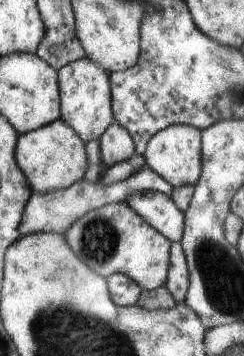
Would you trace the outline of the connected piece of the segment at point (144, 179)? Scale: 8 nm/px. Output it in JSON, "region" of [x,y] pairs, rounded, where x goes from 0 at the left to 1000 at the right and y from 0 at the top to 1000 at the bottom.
{"region":[[[590,469],[566,478],[557,489],[541,489],[512,506],[492,506],[492,511],[467,511],[451,522],[418,522],[410,508],[352,511],[336,503],[295,517],[295,522],[279,522],[279,528],[225,534],[221,539],[193,539],[189,545],[131,542],[107,570],[74,646],[94,660],[139,652],[205,652],[262,660],[270,646],[311,624],[311,615],[352,601],[352,596],[418,584],[418,579],[451,570],[516,570],[516,562],[541,545],[557,545],[557,539],[590,542],[607,539],[607,534],[668,539],[701,551],[713,525],[623,475]]]}

